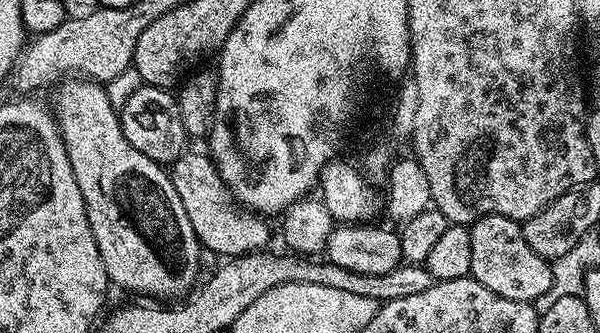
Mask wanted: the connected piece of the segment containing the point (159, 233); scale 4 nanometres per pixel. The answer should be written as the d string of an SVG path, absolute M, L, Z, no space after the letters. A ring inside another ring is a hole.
M67 80L59 88L60 90L55 94L55 106L53 105L55 123L59 126L59 134L63 138L63 146L67 150L69 164L73 168L73 176L77 176L77 188L81 188L81 196L85 200L89 228L93 232L93 240L97 240L97 252L101 252L101 264L105 264L108 283L112 287L120 286L123 290L132 290L135 294L148 294L151 297L148 299L151 300L159 300L155 298L186 299L196 285L195 277L199 274L201 247L193 232L193 224L189 224L189 216L185 216L185 207L181 205L181 199L177 197L177 188L173 188L170 173L160 163L149 160L149 156L137 152L137 148L133 148L133 144L129 144L129 140L125 140L125 132L119 123L116 107L109 104L107 91L100 83L90 80Z

